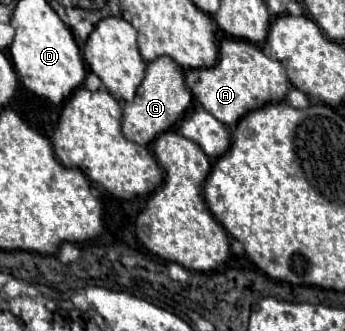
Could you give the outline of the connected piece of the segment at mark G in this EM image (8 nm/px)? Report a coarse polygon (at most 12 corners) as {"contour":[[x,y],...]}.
{"contour":[[171,57],[147,65],[123,107],[125,139],[149,145],[191,105]]}

